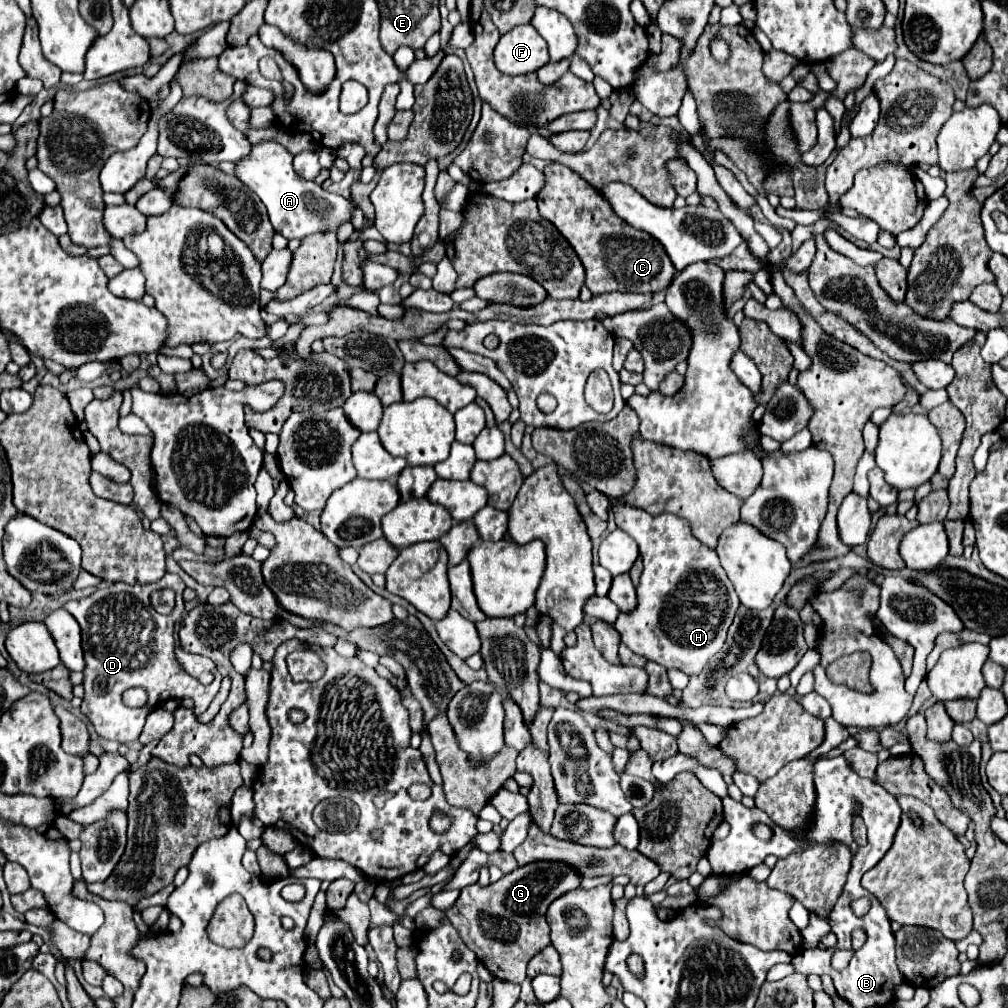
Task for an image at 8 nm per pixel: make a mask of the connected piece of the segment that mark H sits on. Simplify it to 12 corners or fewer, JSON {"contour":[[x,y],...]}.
{"contour":[[611,499],[643,559],[615,629],[637,655],[699,675],[739,597],[673,513]]}

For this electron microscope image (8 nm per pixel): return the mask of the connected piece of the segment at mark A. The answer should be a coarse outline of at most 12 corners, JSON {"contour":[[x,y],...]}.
{"contour":[[261,141],[235,175],[291,241],[337,231],[355,203],[295,175],[281,143]]}

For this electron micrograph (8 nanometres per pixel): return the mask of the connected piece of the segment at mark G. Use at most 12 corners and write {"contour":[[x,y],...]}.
{"contour":[[565,863],[461,889],[445,913],[493,977],[521,985],[551,943],[547,907],[577,889]]}

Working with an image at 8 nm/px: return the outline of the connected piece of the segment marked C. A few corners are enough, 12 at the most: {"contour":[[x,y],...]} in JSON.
{"contour":[[549,163],[539,213],[593,295],[659,293],[675,267],[569,167]]}

